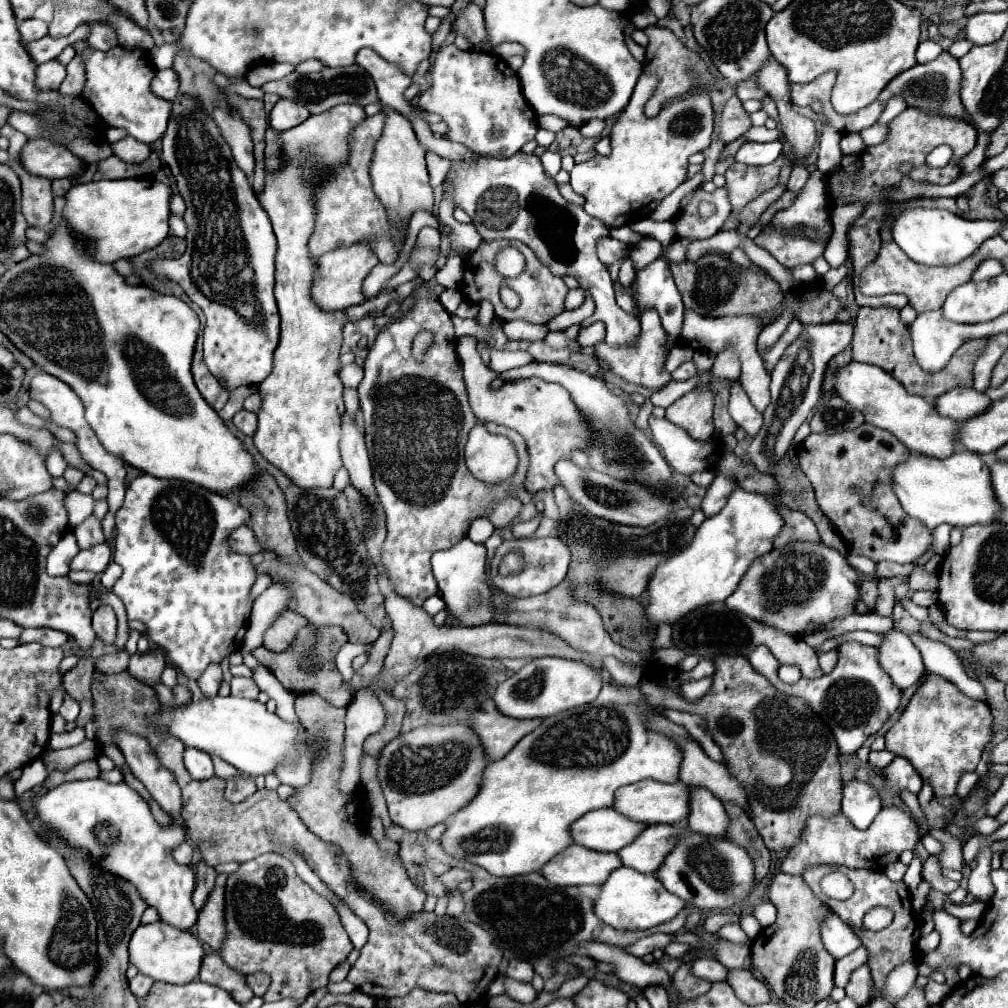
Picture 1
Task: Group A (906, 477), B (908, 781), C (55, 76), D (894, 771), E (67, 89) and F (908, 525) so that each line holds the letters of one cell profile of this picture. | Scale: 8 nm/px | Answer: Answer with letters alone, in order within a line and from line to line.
A
B D
C
E
F

